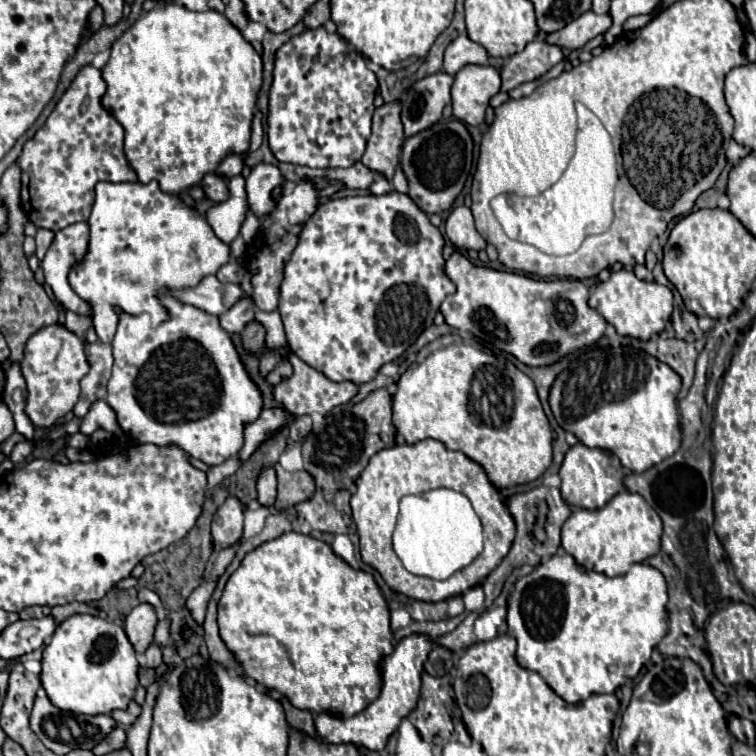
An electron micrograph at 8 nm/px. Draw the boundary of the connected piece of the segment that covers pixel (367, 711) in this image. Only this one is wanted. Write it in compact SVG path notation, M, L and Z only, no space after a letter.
M413 634L403 638L395 652L385 656L381 660L381 694L377 696L377 700L373 700L367 708L363 708L359 714L355 716L337 716L331 712L321 712L315 716L315 726L317 732L321 736L323 742L331 742L331 744L341 744L341 742L351 742L355 746L365 746L369 750L383 750L389 736L397 730L397 724L401 724L401 720L405 716L409 716L409 712L415 708L417 698L419 698L419 688L421 688L421 672L423 672L423 662L427 660L427 654L431 652L433 642L427 636L421 634Z

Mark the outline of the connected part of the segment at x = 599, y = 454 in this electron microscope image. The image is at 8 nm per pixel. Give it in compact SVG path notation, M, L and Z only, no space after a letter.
M579 442L567 450L559 476L561 476L561 496L565 498L567 504L595 510L603 508L623 488L625 470L617 456L613 456L609 450L587 448L585 444Z

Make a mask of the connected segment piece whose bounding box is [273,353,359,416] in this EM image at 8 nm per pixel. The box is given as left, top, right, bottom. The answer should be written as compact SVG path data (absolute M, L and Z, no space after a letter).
M290 353L289 362L293 364L293 376L281 380L275 388L273 388L273 398L275 402L285 408L289 414L293 416L305 416L305 414L327 414L331 412L335 406L341 404L349 404L353 400L353 396L359 392L359 386L353 382L331 382L327 376L323 376L321 372L317 372L315 368L311 368L309 364L305 364L301 358L297 358L295 354Z

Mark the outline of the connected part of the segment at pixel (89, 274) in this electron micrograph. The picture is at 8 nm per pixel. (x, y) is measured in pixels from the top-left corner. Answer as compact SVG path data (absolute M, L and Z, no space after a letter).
M151 180L149 184L99 182L95 186L95 204L89 216L89 228L89 248L85 256L71 268L69 284L77 292L77 296L81 296L91 306L89 316L103 344L113 342L119 324L117 308L131 316L147 312L149 316L153 316L155 326L163 324L165 320L169 320L169 312L159 300L161 292L165 294L165 290L173 292L181 288L193 288L205 276L217 274L217 270L229 262L229 246L217 240L217 236L213 236L213 230L209 228L207 220L177 196L165 194L159 188L157 180Z

